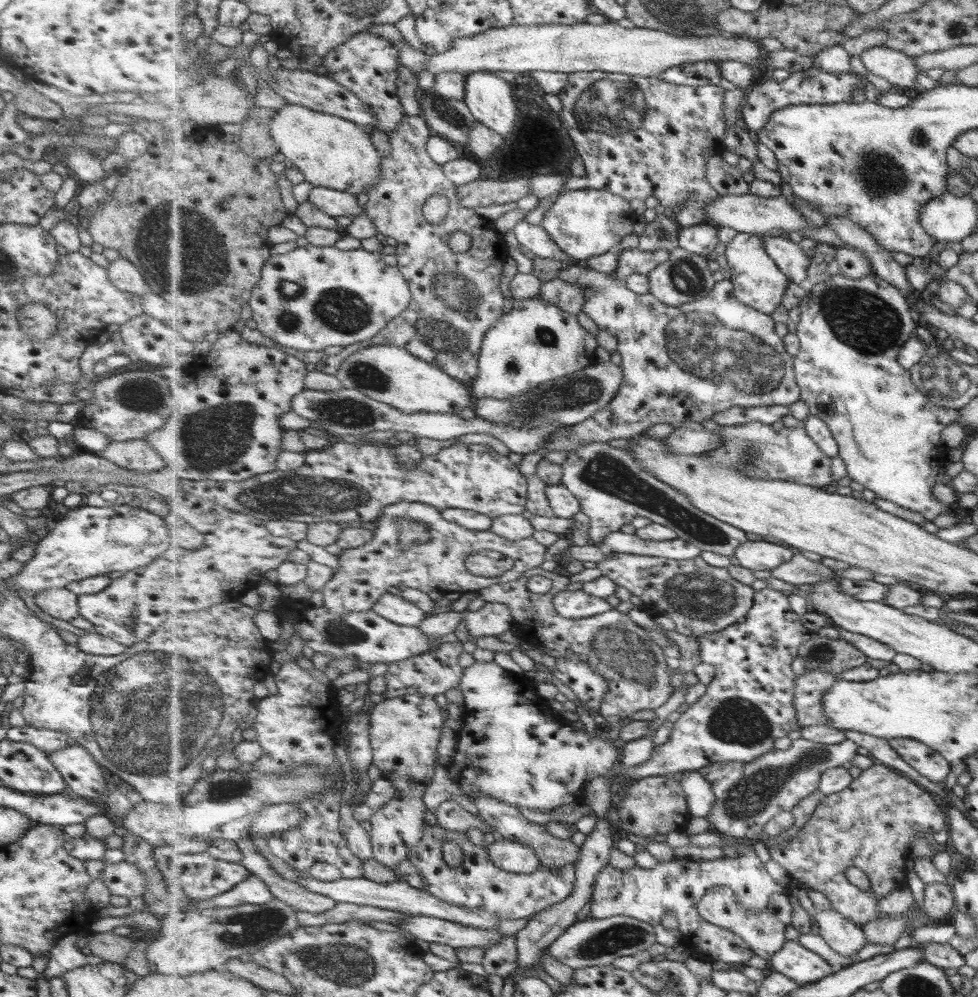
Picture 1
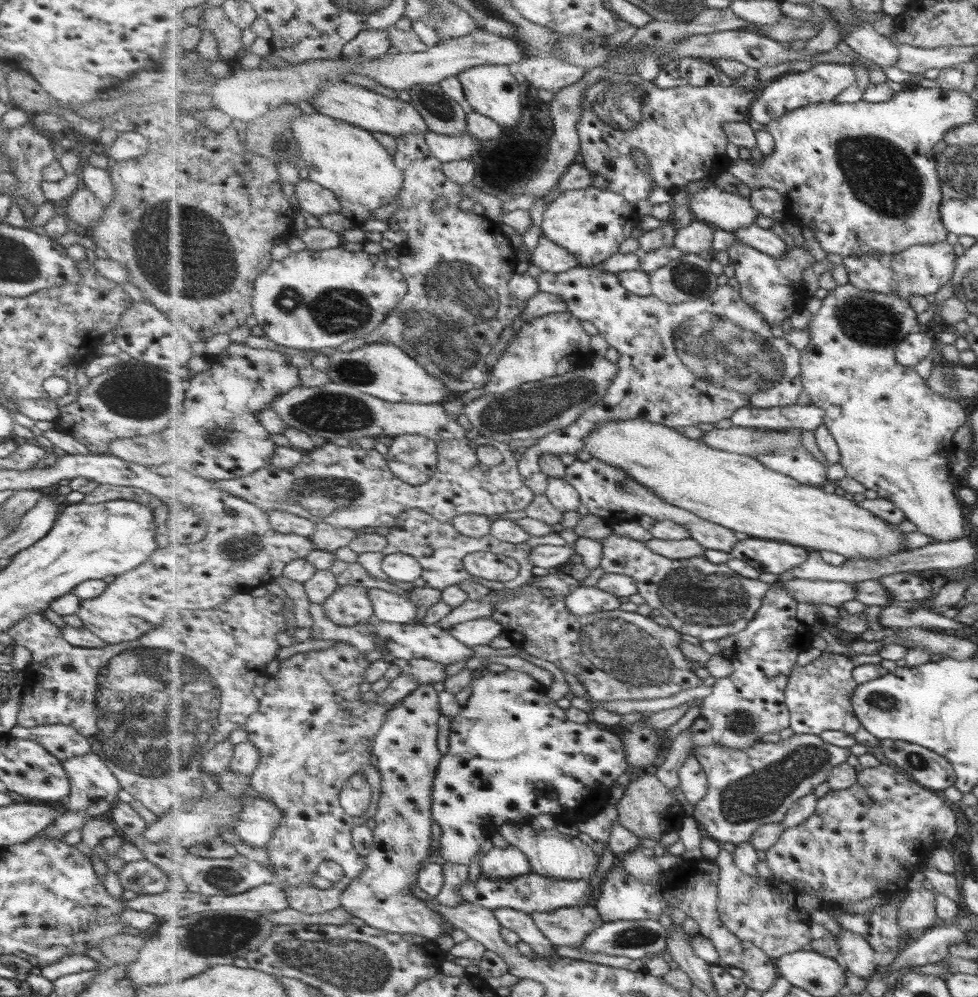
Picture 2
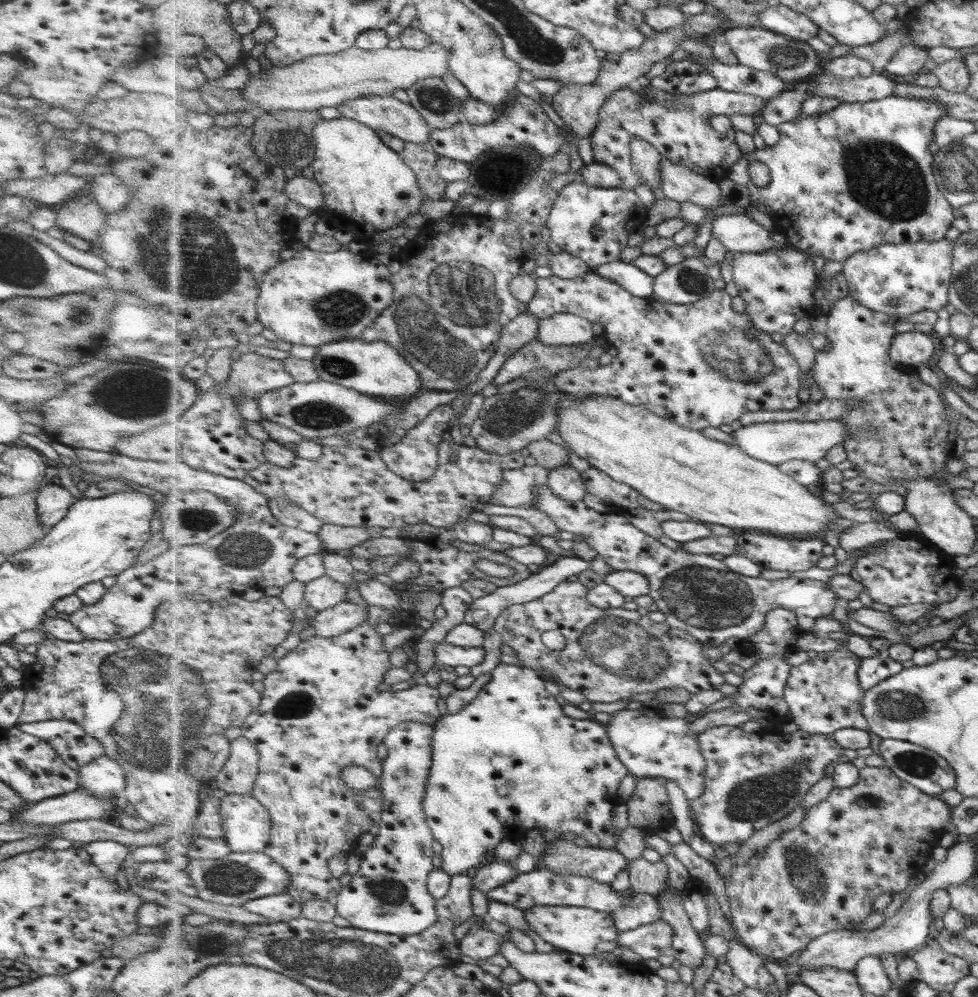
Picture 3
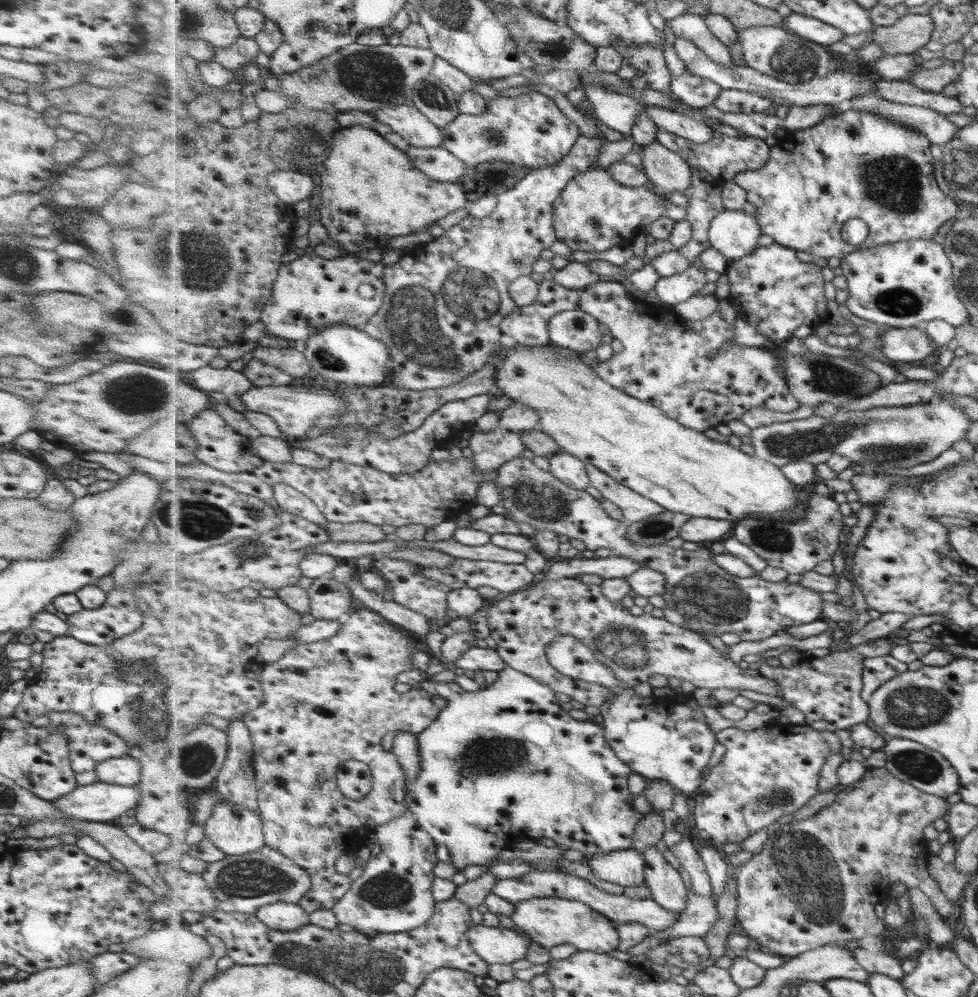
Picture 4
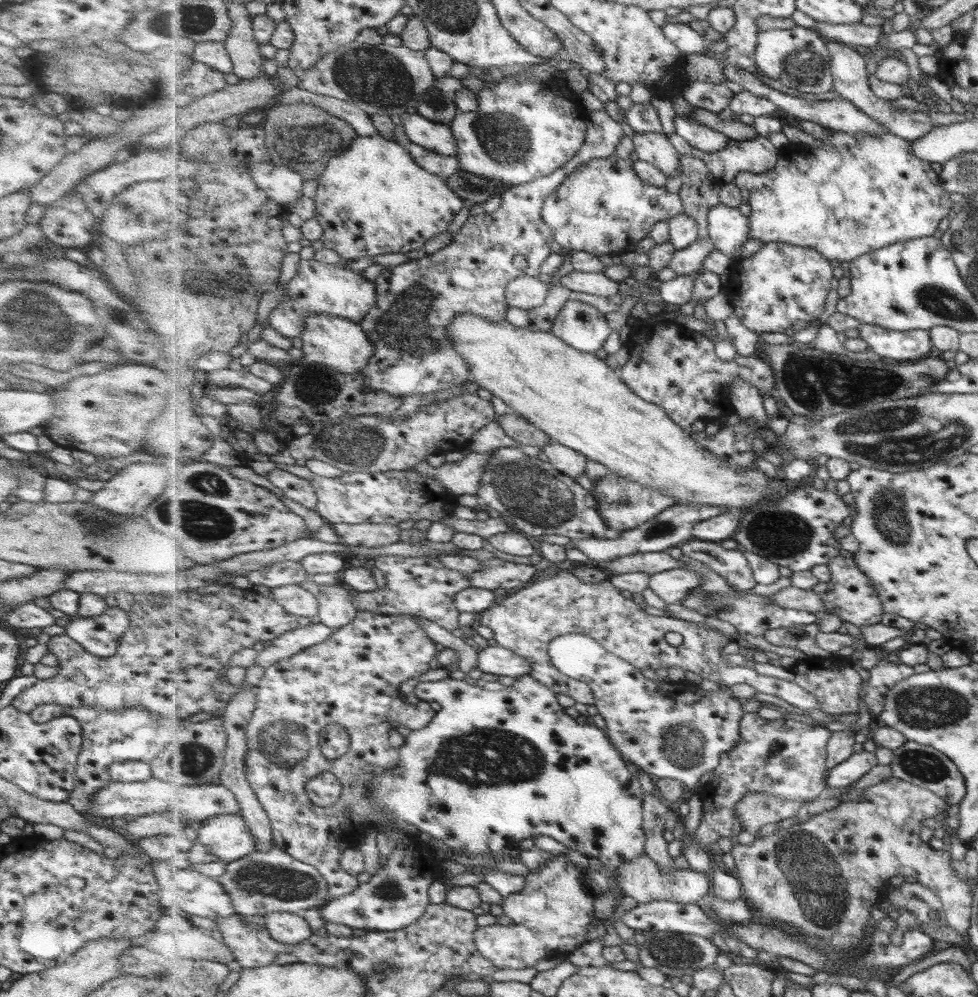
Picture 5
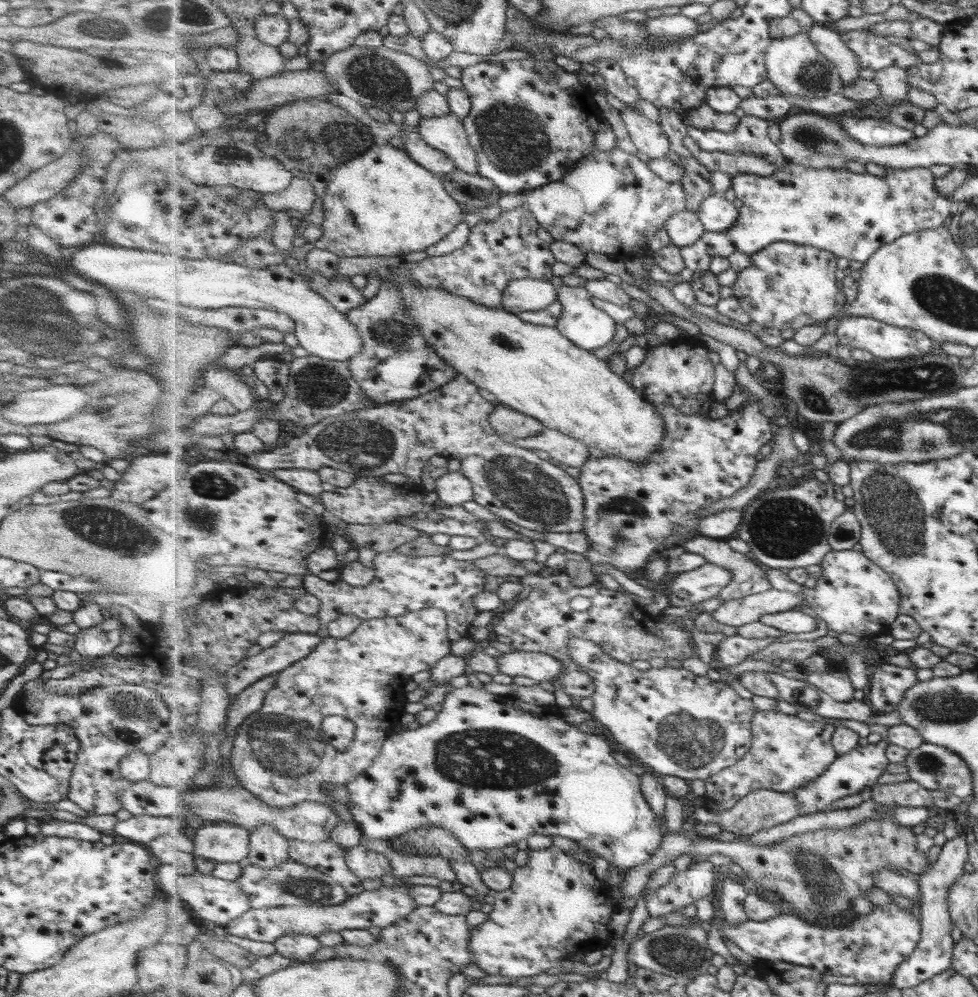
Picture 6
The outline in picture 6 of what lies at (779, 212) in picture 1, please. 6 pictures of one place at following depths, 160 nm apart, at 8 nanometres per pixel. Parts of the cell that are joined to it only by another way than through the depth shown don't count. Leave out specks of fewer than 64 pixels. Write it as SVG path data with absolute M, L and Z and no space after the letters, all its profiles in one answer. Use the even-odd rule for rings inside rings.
M627 106L619 114L639 152L651 159L660 159L669 154L670 140L660 123Z

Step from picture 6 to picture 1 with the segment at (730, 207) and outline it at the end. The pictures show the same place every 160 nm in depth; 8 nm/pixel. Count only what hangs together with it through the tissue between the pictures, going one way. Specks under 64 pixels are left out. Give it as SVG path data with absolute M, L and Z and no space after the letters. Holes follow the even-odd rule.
M763 235L769 256L777 263L781 271L791 283L806 286L807 270L811 264L811 257L805 256L801 246L791 235L772 237Z

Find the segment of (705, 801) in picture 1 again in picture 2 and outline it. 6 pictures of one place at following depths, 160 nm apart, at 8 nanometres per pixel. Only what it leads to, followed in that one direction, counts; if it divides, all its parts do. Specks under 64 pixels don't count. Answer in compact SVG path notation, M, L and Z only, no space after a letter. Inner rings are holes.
M691 756L681 766L679 773L681 780L680 789L688 802L695 806L699 801L703 801L709 791L709 782L701 762L696 757Z

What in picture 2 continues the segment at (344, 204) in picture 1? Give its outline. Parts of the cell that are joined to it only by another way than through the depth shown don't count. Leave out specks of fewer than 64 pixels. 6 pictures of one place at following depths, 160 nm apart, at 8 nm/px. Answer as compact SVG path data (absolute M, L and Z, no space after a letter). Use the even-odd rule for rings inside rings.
M301 179L295 184L295 194L300 208L315 217L341 213L343 206L335 192L311 179Z

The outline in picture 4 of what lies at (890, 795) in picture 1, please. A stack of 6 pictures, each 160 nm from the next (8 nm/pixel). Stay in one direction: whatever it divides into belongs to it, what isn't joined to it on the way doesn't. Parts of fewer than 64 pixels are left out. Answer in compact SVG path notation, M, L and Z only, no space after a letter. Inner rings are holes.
M869 767L865 777L854 786L845 786L845 790L835 796L835 801L831 805L825 806L825 808L819 810L806 820L779 828L775 834L768 836L760 852L753 854L745 864L738 867L735 875L735 879L738 882L737 920L747 932L749 938L751 938L754 946L769 953L778 954L784 959L793 958L809 950L830 944L831 946L848 948L854 954L858 964L867 973L881 972L897 980L901 980L906 975L903 972L903 966L901 966L903 959L897 957L894 953L887 953L885 940L890 938L890 928L885 924L883 919L877 918L875 908L877 908L877 904L884 903L889 898L891 884L902 883L907 889L921 888L931 898L931 902L933 902L939 914L945 919L949 918L955 912L957 905L945 896L943 890L940 888L940 884L936 882L936 878L933 878L933 875L929 872L928 862L931 852L927 845L929 841L925 839L925 834L923 834L925 826L932 825L932 822L935 822L937 818L943 819L943 816L946 816L951 808L952 804L947 802L945 798L927 794L923 790L919 790L919 788L913 786L912 783L903 782L903 780L895 778L893 774L889 773L886 767Z

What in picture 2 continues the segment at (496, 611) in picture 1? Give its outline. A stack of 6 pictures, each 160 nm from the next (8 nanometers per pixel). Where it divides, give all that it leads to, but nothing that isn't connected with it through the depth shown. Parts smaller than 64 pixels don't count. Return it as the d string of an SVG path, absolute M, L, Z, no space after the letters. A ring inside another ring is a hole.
M491 616L477 618L450 628L450 633L469 646L489 645L490 642L503 633L502 625Z

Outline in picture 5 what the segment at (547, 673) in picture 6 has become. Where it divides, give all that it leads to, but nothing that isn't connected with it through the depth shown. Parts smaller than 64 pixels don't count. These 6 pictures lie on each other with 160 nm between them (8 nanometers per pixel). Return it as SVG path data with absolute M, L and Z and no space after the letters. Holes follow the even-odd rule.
M499 644L487 645L478 653L478 669L487 674L511 676L515 679L518 676L529 675L532 671L533 664L531 662L517 655L513 649L505 648Z

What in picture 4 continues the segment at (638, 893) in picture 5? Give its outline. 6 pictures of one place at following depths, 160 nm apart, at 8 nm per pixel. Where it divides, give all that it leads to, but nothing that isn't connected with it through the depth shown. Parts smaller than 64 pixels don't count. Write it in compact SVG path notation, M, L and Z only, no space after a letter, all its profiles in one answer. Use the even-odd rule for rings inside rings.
M635 849L614 850L586 858L595 877L621 887L643 887L646 884L644 853Z

